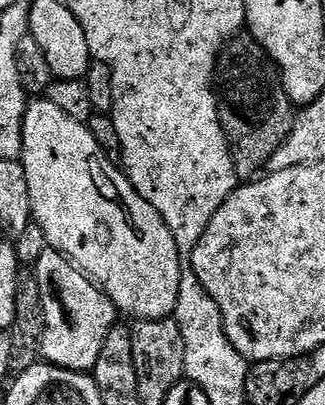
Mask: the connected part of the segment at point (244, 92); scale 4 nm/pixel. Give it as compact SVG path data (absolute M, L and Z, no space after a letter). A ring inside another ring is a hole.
M239 34L227 41L219 54L215 74L219 121L231 151L235 175L240 181L250 182L270 165L273 154L285 142L295 125L297 108L285 90L279 67L250 34Z

